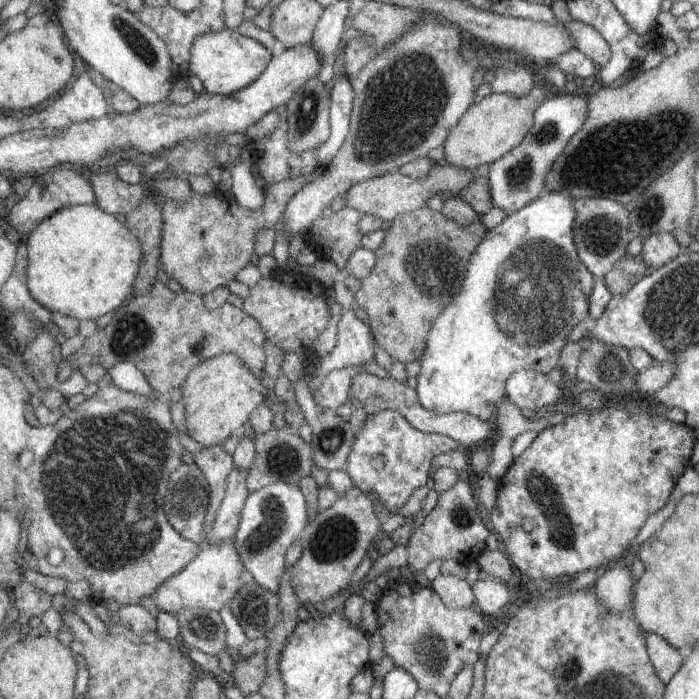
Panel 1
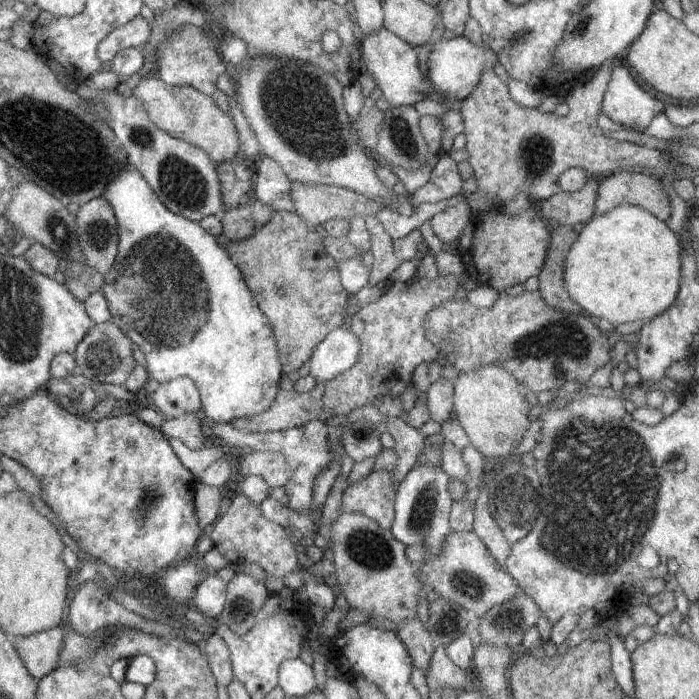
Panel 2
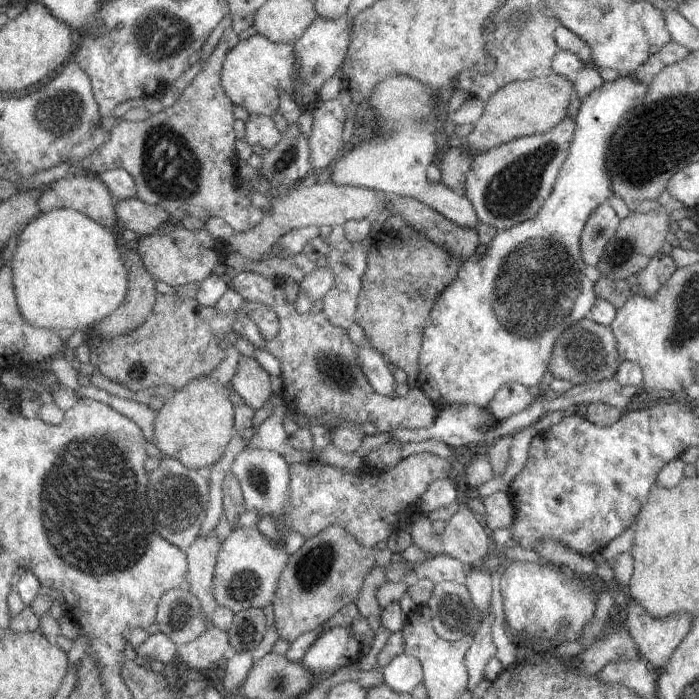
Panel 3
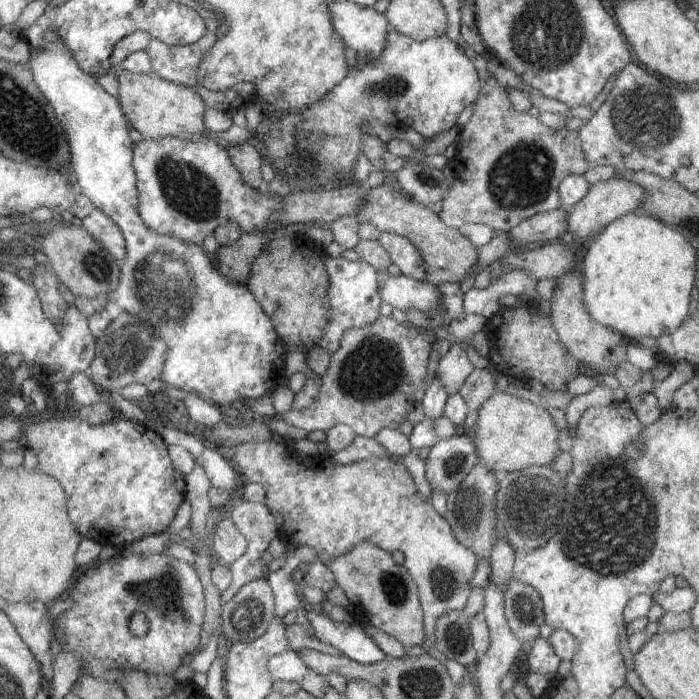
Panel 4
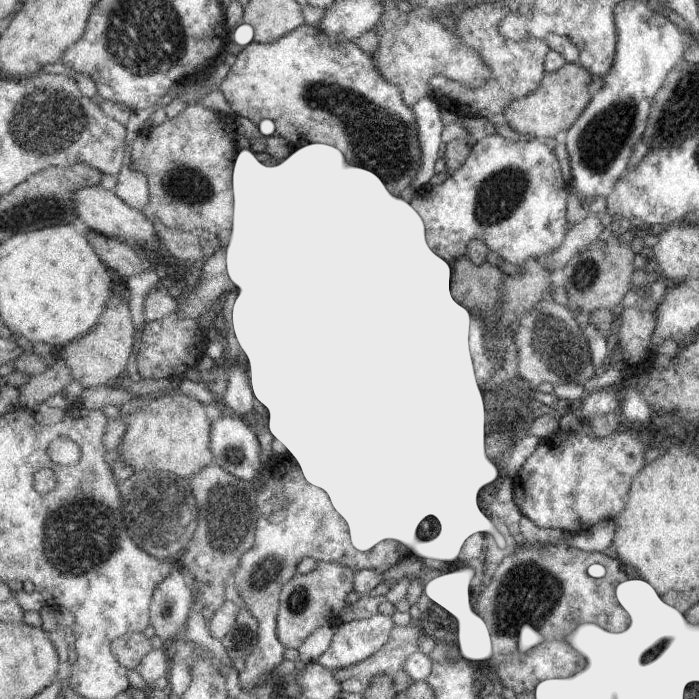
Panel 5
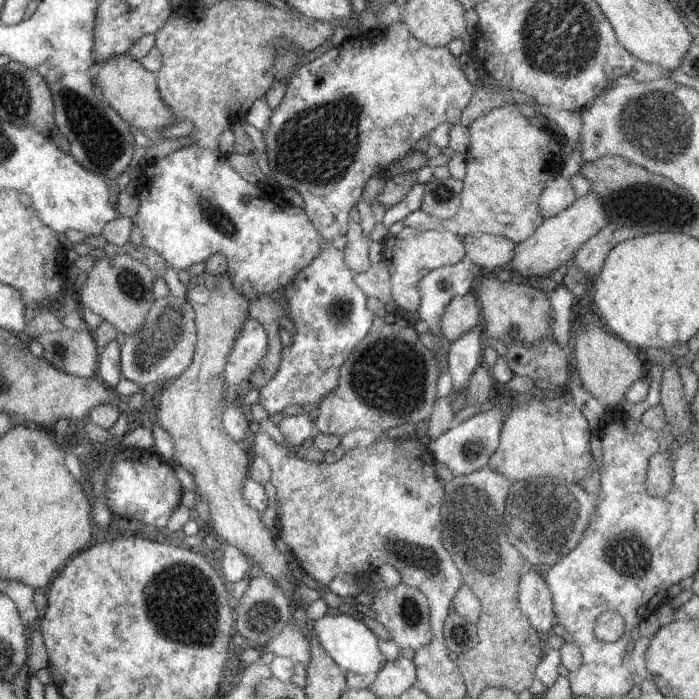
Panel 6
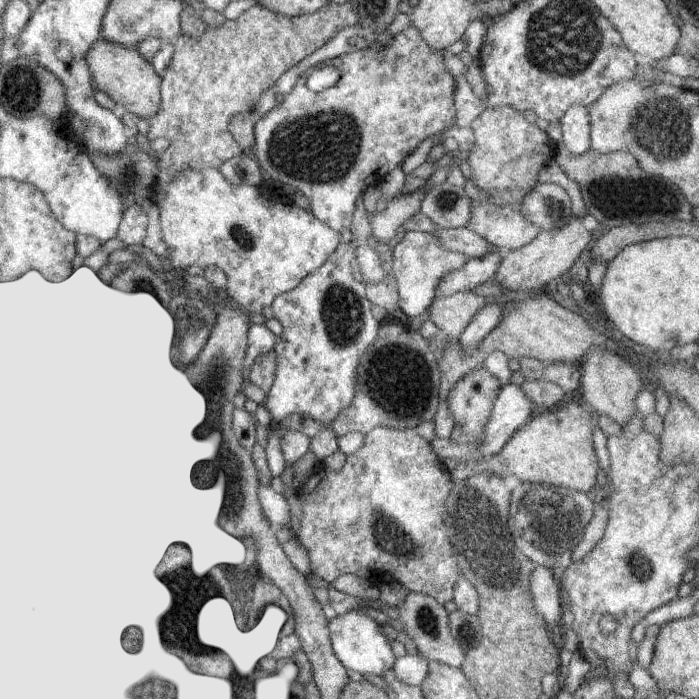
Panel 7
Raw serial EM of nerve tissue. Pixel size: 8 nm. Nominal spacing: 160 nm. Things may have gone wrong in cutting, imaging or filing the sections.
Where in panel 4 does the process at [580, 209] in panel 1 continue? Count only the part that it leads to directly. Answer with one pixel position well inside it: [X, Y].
[100, 225]

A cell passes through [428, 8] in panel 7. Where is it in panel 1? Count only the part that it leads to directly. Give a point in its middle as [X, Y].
[292, 24]

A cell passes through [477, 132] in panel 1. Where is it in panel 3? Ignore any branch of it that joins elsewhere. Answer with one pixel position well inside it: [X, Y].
[521, 109]

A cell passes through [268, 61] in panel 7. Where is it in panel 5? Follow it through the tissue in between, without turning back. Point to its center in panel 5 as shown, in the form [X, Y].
[515, 68]

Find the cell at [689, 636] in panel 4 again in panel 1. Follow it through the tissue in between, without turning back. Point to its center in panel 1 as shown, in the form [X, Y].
[36, 676]

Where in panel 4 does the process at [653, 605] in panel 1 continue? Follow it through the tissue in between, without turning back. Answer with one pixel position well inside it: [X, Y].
[27, 546]

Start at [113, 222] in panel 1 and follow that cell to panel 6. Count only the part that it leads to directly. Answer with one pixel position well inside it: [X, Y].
[656, 291]

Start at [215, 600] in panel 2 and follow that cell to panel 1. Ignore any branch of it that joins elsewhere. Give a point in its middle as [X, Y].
[490, 595]

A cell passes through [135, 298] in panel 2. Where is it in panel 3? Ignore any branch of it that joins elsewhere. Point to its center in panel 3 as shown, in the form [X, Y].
[495, 325]

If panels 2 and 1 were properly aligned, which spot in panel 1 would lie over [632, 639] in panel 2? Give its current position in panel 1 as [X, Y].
[66, 639]

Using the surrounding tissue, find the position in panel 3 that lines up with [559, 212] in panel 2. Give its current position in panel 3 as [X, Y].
[139, 212]

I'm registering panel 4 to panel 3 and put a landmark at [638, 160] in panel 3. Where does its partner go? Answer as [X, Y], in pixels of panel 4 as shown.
[60, 160]

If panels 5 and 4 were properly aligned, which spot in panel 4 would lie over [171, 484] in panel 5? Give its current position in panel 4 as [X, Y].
[527, 484]

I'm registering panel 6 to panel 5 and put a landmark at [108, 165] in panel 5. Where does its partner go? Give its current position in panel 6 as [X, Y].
[590, 165]

